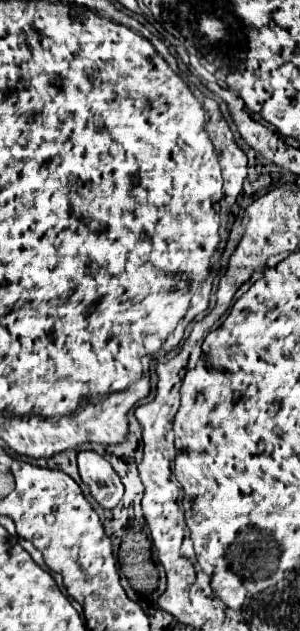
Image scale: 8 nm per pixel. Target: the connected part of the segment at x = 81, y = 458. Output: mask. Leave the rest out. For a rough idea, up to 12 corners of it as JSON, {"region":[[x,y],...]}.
{"region":[[94,451],[78,453],[78,471],[92,497],[114,509],[124,485]]}

